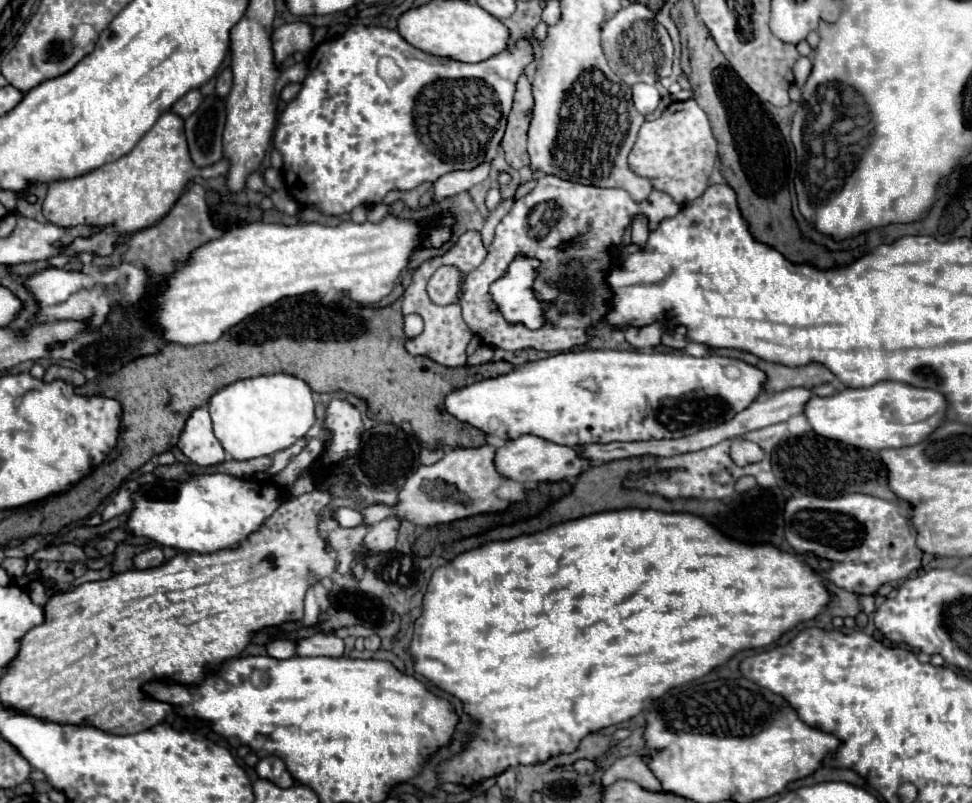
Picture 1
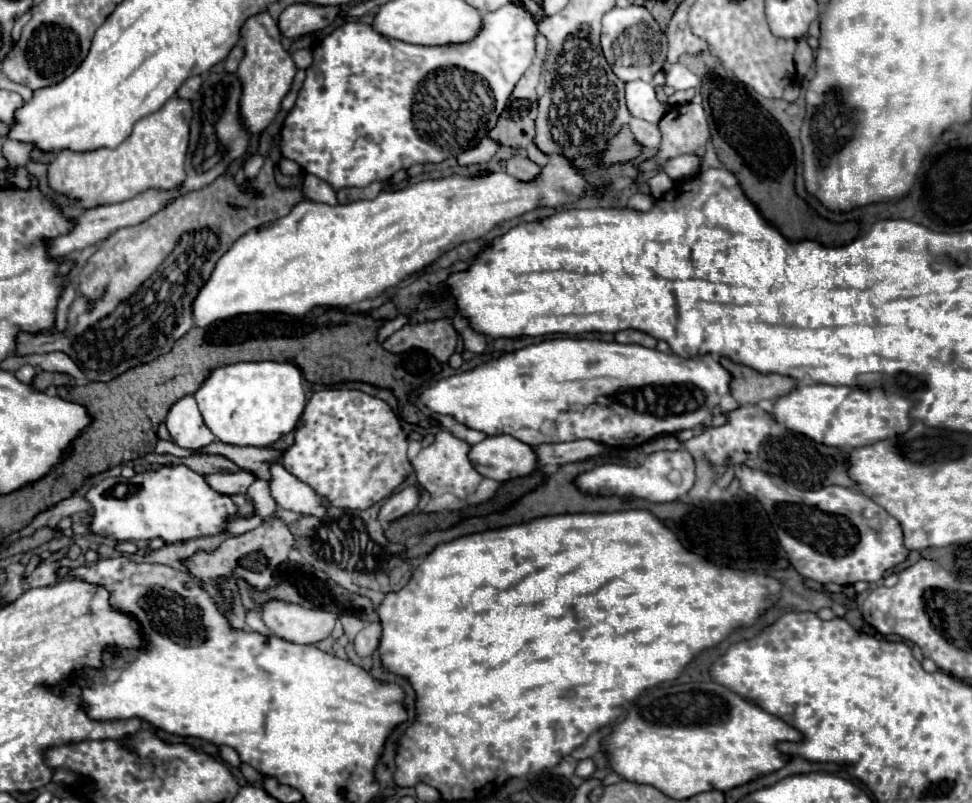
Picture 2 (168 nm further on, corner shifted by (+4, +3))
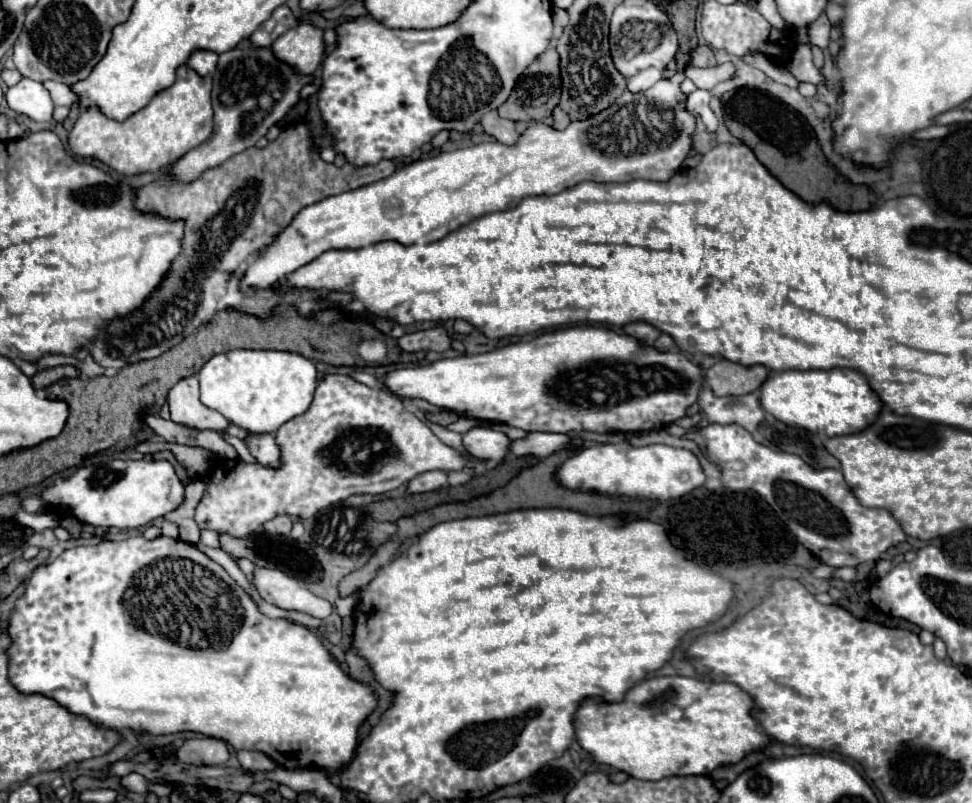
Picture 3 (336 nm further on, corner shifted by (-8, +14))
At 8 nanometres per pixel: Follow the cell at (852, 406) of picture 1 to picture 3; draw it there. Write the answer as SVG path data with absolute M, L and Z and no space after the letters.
M856 369L782 371L770 375L760 387L760 403L782 423L804 427L820 437L860 433L878 419L884 407L880 395Z

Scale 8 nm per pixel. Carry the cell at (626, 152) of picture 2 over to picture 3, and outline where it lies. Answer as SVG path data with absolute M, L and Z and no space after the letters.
M674 75L672 79L658 81L652 89L644 93L630 93L626 91L612 109L606 109L604 113L598 113L596 117L590 117L588 121L576 121L570 123L564 131L556 131L548 125L536 123L528 127L516 145L502 145L498 141L480 143L474 147L450 151L450 153L438 153L436 157L422 159L410 165L400 167L392 177L384 181L376 181L372 185L364 185L360 189L340 193L326 197L318 203L312 203L304 207L288 227L284 227L272 243L268 243L264 249L260 249L250 265L246 267L244 275L240 277L238 291L242 295L264 293L272 291L276 283L282 283L284 277L292 275L296 269L308 265L318 255L330 249L360 249L370 247L382 241L398 241L402 245L412 243L432 243L444 239L448 233L460 229L462 225L470 223L472 219L484 217L488 213L514 209L524 197L536 197L536 195L556 195L564 189L570 189L572 185L578 185L582 181L596 181L596 183L622 183L624 181L624 167L628 179L648 179L648 181L668 181L676 167L682 165L682 161L688 157L690 151L690 133L696 127L694 117L678 107L680 97L686 97L680 91L684 75Z

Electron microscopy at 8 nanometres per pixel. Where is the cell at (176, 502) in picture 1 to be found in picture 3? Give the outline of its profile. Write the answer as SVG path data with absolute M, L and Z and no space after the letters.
M120 461L76 469L68 479L58 479L42 491L48 503L62 503L84 523L94 527L134 529L150 525L154 519L178 509L184 503L184 485L170 461Z

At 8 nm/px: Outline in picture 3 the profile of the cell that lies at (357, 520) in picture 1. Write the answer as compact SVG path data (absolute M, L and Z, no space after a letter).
M250 435L248 437L248 449L250 453L258 459L260 465L270 467L270 469L280 469L282 467L282 455L280 455L280 447L274 439L274 435Z

